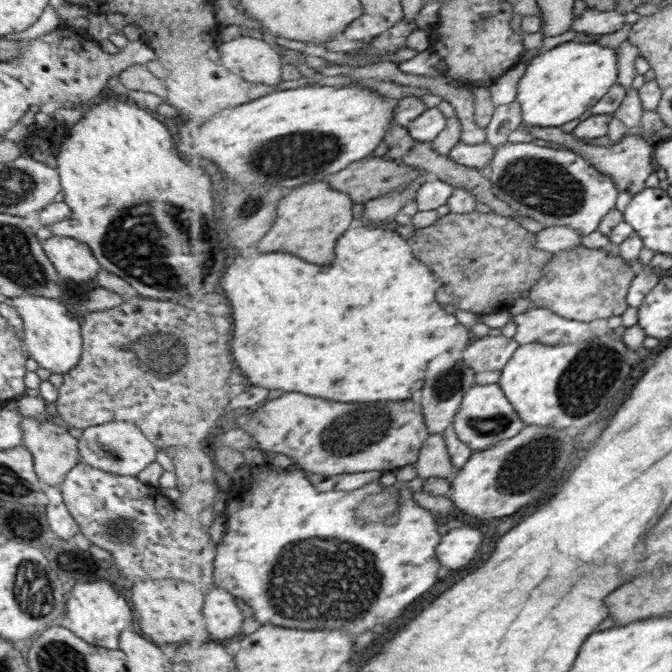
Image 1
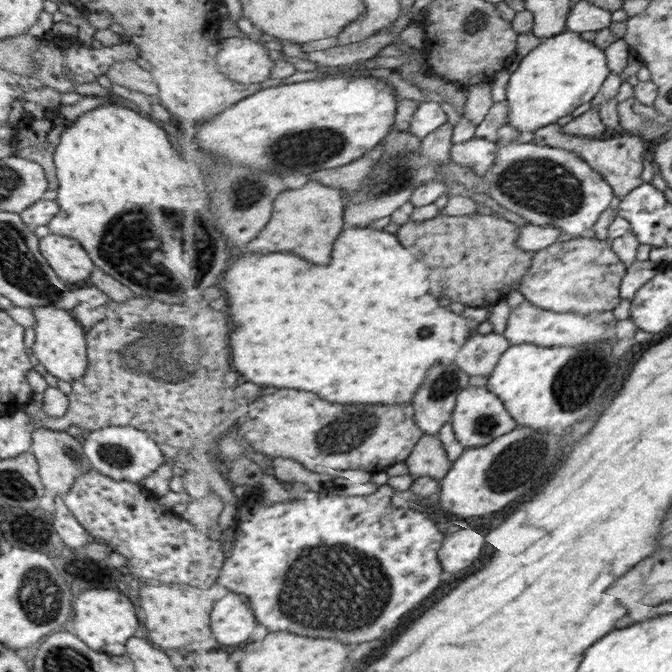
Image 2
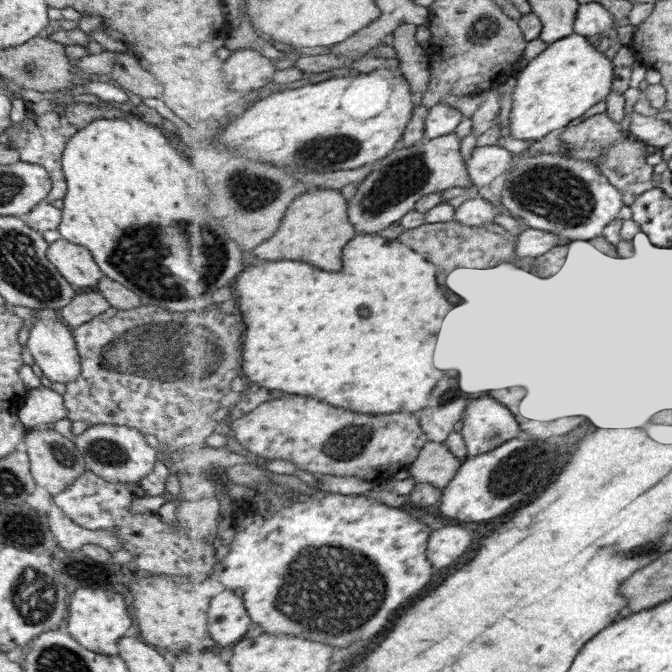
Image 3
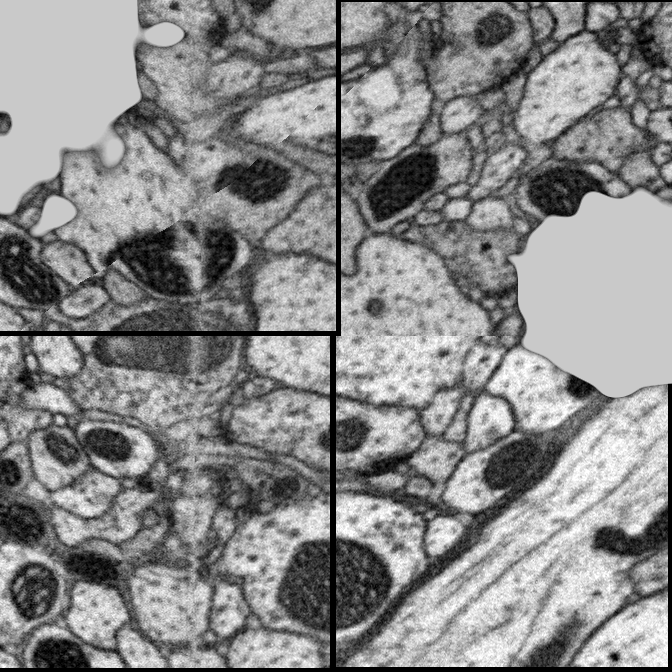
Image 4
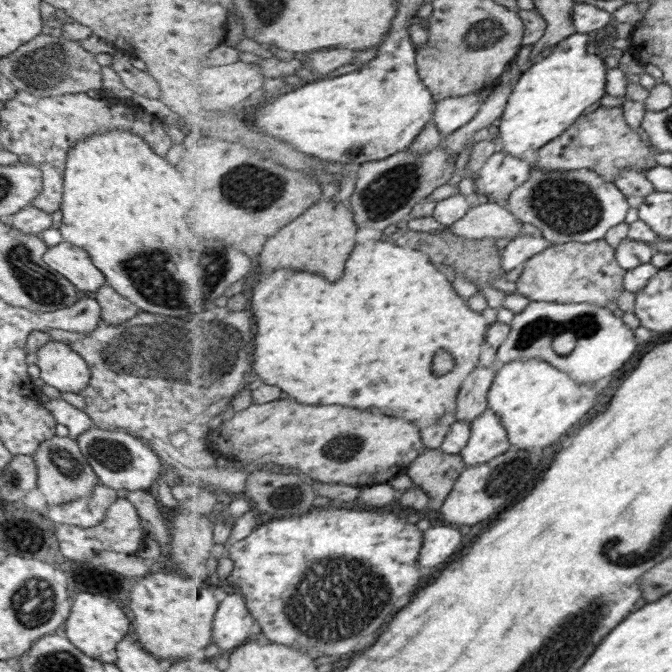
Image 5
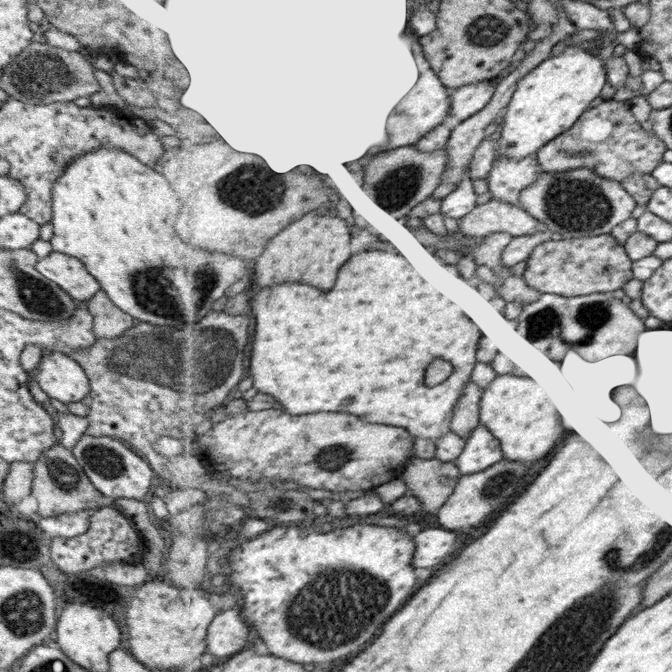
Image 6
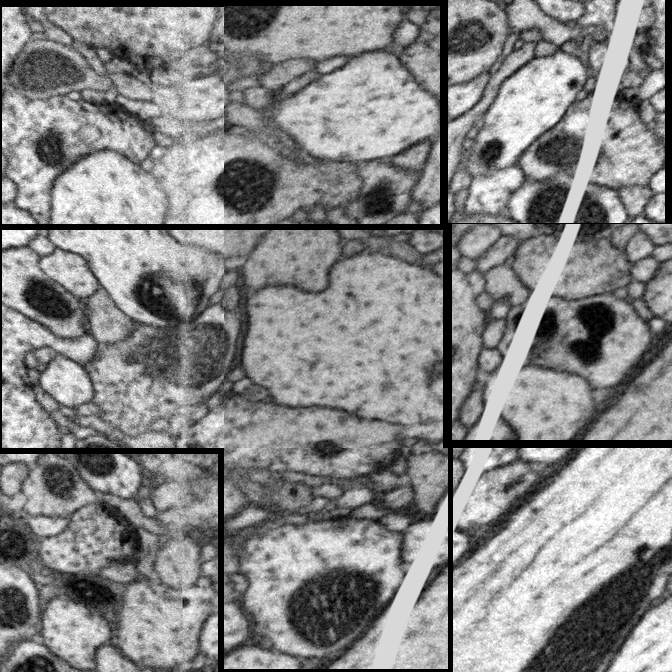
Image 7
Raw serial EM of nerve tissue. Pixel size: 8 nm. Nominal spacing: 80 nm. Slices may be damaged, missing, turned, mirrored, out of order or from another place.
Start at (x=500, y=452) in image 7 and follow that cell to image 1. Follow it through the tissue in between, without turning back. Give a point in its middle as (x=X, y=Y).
(x=487, y=416)

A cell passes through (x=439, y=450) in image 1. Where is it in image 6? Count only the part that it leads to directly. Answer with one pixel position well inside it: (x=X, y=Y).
(x=433, y=481)

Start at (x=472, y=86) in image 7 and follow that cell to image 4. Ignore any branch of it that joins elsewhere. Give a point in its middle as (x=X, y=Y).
(x=458, y=115)

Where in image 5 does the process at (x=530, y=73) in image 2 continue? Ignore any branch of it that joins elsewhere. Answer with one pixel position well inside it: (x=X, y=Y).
(x=549, y=97)

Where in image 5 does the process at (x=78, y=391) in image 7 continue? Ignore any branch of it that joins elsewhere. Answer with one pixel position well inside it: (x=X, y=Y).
(x=59, y=366)

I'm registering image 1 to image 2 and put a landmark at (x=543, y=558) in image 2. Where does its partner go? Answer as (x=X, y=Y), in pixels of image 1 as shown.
(x=550, y=562)

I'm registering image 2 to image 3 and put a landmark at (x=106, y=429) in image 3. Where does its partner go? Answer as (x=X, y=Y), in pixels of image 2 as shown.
(x=113, y=433)

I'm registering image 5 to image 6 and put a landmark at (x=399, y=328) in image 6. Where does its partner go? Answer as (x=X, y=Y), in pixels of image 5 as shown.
(x=405, y=321)

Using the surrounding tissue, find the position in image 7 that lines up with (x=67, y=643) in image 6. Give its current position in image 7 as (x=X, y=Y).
(x=54, y=636)

